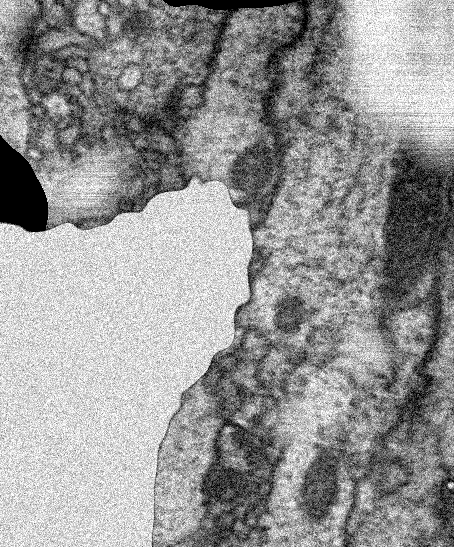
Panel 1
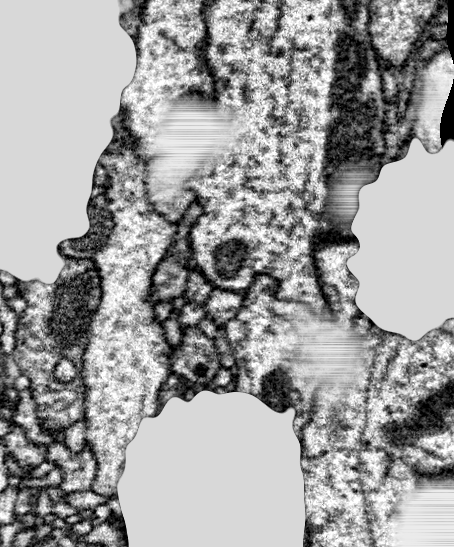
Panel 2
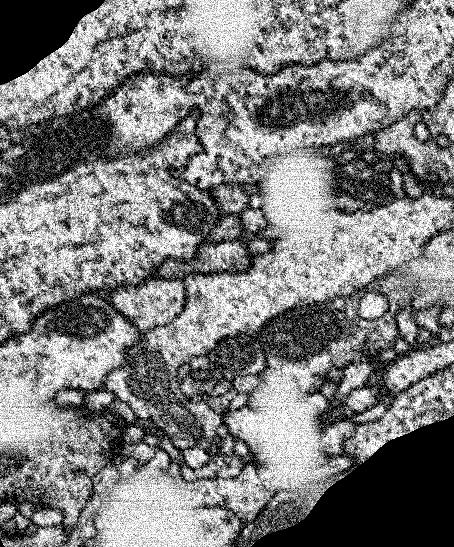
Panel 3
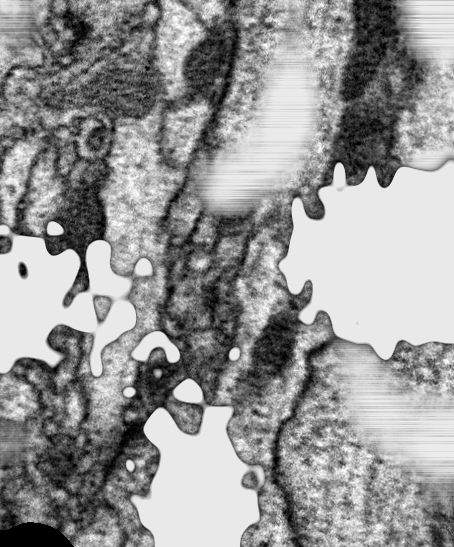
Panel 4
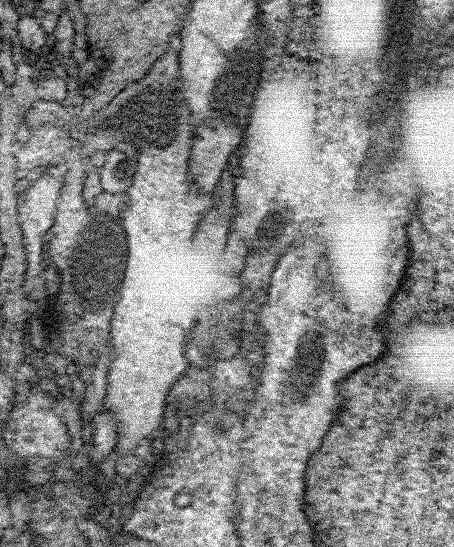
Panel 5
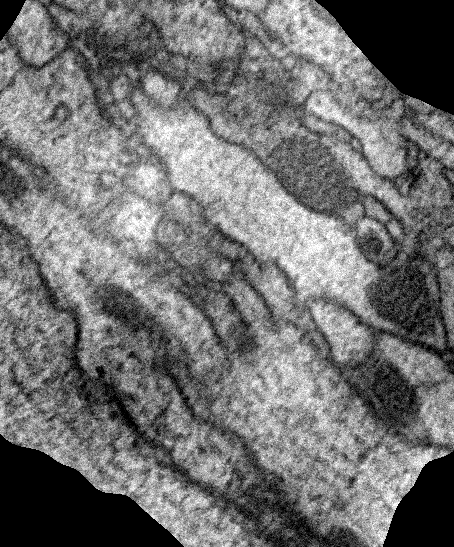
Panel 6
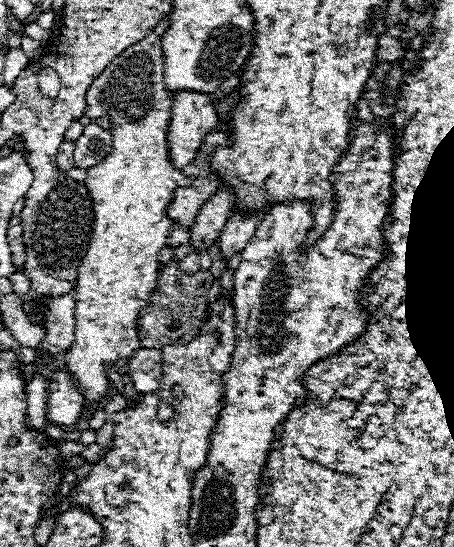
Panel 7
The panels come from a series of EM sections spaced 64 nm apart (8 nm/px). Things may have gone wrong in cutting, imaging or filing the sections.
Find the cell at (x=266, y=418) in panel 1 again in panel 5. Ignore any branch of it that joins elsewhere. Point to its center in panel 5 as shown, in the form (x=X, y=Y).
(x=219, y=328)

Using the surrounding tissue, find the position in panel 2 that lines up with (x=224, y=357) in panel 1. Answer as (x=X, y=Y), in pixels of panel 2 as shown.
(x=165, y=307)

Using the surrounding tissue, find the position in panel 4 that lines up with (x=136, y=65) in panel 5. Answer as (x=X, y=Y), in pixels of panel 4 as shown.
(x=114, y=33)

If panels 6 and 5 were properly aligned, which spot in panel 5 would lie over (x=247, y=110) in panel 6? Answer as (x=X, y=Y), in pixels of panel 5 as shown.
(x=79, y=345)

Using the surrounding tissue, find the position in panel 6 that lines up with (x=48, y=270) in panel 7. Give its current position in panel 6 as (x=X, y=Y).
(x=287, y=144)

